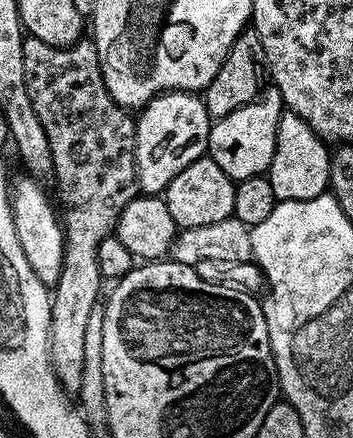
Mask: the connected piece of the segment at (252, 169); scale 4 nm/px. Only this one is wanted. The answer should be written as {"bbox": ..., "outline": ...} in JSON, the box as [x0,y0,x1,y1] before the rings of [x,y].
{"bbox":[206,86,284,182],"outline":[[[274,86],[262,89],[258,100],[225,114],[225,118],[214,121],[211,125],[206,155],[211,157],[231,180],[236,182],[245,178],[262,176],[270,169],[273,154],[277,146],[277,126],[284,114],[283,99]]]}

